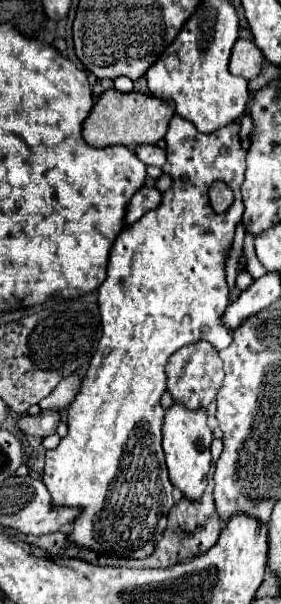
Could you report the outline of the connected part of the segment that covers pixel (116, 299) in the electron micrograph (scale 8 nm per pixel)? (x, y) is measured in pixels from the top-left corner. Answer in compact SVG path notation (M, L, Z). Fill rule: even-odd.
M175 115L165 135L167 163L163 165L163 173L173 179L173 185L163 193L159 207L125 227L111 247L107 279L99 287L97 299L103 335L83 379L83 387L69 407L69 433L61 439L57 449L47 451L43 471L43 483L55 505L83 509L75 519L75 527L69 535L71 541L105 555L125 559L151 555L155 535L165 531L169 509L175 503L161 449L161 425L165 415L161 395L167 391L167 359L181 347L197 341L209 341L219 351L233 341L233 329L223 323L223 313L229 305L225 263L235 239L235 229L243 219L241 183L247 151L241 147L239 129L241 123L231 123L209 135L199 135L193 123ZM219 179L231 185L235 201L225 213L217 215L209 207L207 191L211 183Z

